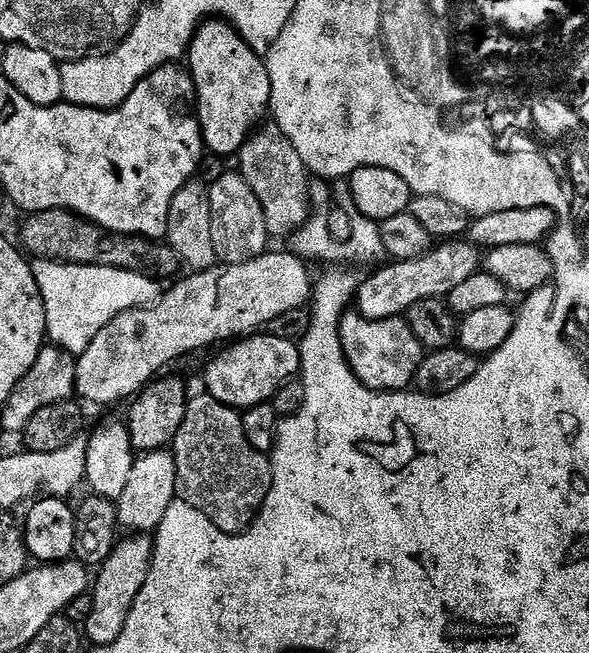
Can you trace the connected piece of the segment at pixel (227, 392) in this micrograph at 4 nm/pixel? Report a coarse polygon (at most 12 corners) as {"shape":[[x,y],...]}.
{"shape":[[245,336],[204,372],[207,395],[243,410],[301,375],[297,341]]}

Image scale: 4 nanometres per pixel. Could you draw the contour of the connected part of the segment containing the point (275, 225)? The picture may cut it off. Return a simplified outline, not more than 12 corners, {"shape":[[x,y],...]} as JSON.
{"shape":[[257,127],[238,171],[269,237],[313,211],[310,173],[280,128]]}

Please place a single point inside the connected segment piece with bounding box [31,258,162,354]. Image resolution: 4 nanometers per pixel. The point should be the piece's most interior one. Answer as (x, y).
(79, 300)

